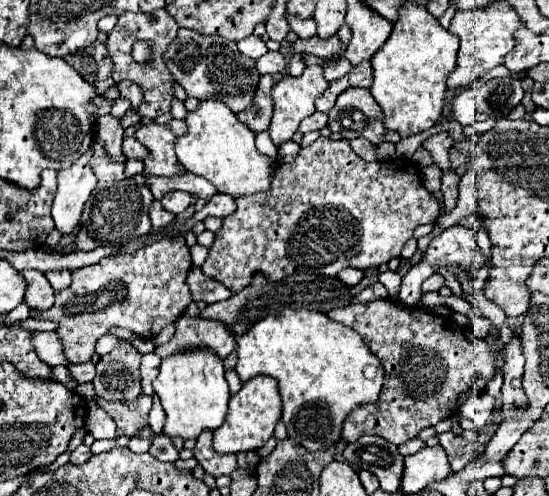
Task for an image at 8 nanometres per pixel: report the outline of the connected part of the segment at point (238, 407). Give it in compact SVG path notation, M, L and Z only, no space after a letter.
M255 376L249 382L243 382L241 390L231 396L225 422L213 432L213 448L221 454L227 452L237 454L261 448L273 436L279 418L281 418L281 394L277 388L277 380L271 376Z

